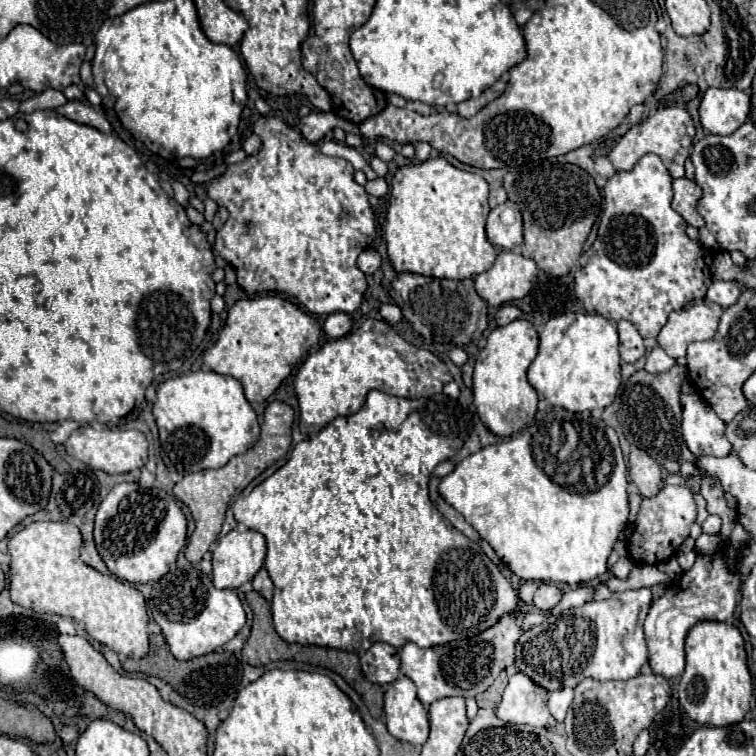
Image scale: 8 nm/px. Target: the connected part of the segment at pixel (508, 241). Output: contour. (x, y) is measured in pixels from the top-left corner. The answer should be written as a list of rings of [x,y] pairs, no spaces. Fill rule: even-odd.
[[[506,201],[490,211],[486,221],[486,237],[498,249],[522,245],[522,215],[516,203]]]

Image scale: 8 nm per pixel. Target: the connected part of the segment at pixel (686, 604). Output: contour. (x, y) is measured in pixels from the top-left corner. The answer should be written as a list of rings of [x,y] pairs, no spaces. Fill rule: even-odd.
[[[696,551],[696,563],[690,571],[672,583],[660,599],[656,599],[644,621],[646,643],[650,649],[650,667],[656,675],[672,679],[684,671],[684,641],[698,621],[726,621],[734,615],[740,575],[730,569],[730,559],[724,551],[704,555]],[[674,589],[674,591],[672,591]]]

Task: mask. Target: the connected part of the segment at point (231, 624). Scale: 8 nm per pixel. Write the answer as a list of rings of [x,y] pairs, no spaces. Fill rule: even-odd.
[[[176,569],[166,573],[158,583],[154,583],[148,607],[176,659],[192,659],[212,653],[216,647],[234,639],[246,623],[246,613],[236,591],[216,589],[198,569]]]

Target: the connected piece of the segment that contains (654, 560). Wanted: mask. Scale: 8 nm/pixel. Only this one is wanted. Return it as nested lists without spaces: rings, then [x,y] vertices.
[[[664,485],[658,491],[658,495],[650,499],[642,499],[636,527],[628,545],[630,557],[636,563],[650,563],[650,565],[658,565],[670,559],[688,537],[690,525],[694,521],[696,521],[696,503],[694,503],[692,491],[682,485]]]

